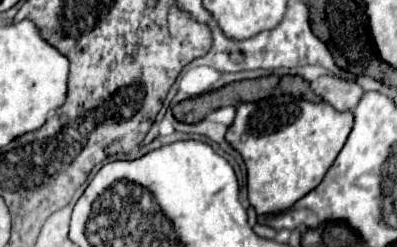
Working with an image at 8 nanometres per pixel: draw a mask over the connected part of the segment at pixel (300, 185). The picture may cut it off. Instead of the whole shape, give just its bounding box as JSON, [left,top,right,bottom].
[226,95,352,215]

